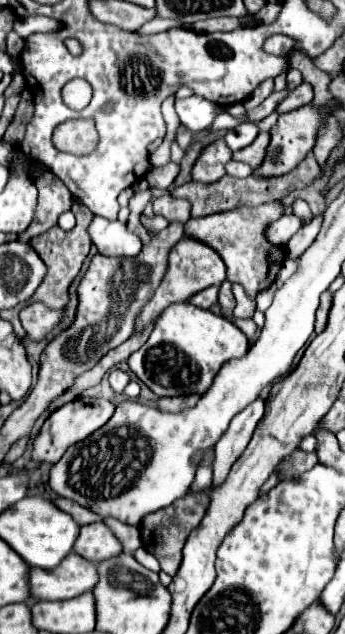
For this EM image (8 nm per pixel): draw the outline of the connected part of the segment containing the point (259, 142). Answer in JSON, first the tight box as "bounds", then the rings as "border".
{"bounds":[233,132,269,168],"border":[[[259,132],[259,136],[257,136],[255,142],[251,142],[247,148],[243,148],[243,150],[239,150],[239,152],[233,154],[233,160],[245,162],[251,168],[257,168],[263,162],[267,144],[269,144],[269,132]]]}

